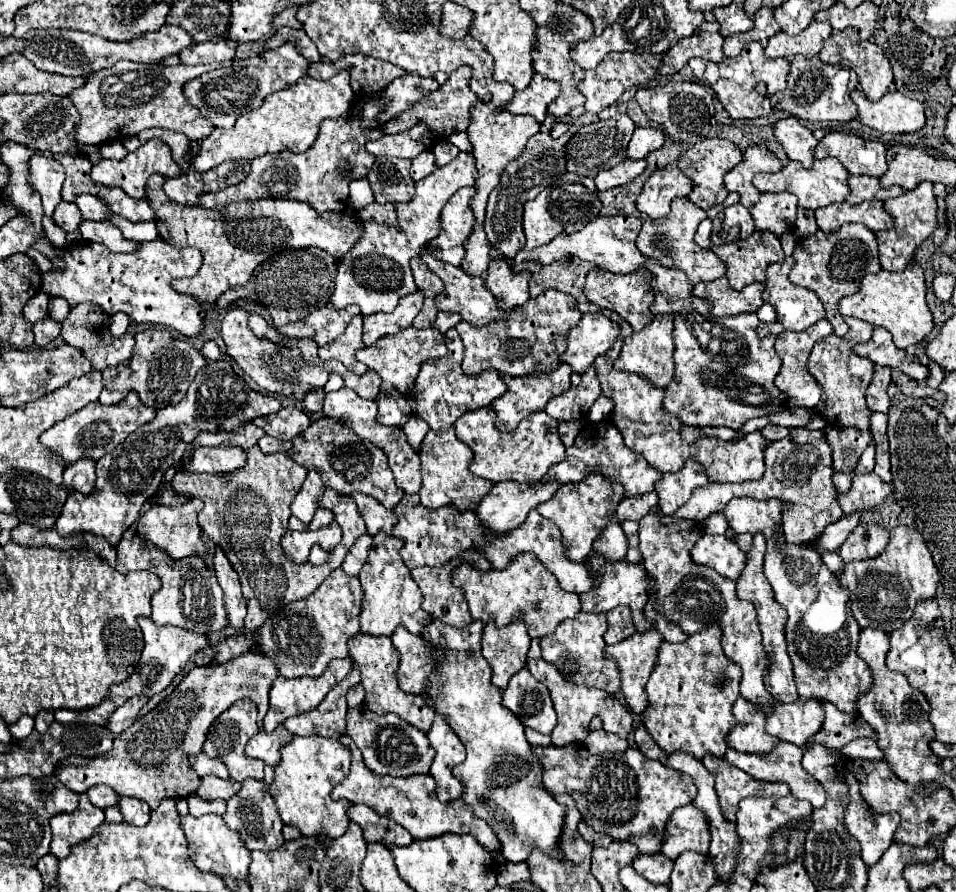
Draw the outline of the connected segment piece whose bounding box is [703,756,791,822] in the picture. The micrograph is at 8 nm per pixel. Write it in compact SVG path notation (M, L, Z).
M705 756L703 758L705 768L715 776L715 790L719 796L721 812L727 820L735 820L737 804L745 796L767 796L767 798L783 798L789 796L789 788L785 784L771 784L771 782L759 782L745 774L739 768L733 768L731 764L725 764L723 758Z

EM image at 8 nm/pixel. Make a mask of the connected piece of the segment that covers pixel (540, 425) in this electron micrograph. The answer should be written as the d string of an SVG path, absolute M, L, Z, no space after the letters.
M491 406L469 410L461 416L461 420L455 422L455 432L457 438L475 452L471 472L491 482L537 482L553 464L565 460L565 446L557 436L557 422L549 418L543 410L521 420L521 424L513 432L497 432L495 410Z

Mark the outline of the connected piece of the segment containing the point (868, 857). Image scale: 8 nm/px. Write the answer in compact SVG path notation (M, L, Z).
M843 766L843 782L849 788L851 802L845 810L845 826L861 844L861 858L867 866L873 866L885 848L893 842L893 834L899 826L897 812L875 814L859 792L859 782L853 772Z

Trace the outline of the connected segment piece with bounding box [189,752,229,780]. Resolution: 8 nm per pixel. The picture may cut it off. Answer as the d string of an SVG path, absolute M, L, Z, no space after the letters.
M197 754L197 756L189 756L189 764L191 764L191 768L203 778L203 776L207 776L207 774L213 774L213 776L217 776L217 778L223 778L223 780L227 780L229 778L229 772L227 772L227 768L225 768L225 764L221 762L221 760L217 760L217 758L209 758L207 754Z

